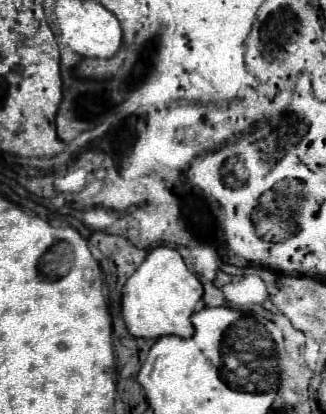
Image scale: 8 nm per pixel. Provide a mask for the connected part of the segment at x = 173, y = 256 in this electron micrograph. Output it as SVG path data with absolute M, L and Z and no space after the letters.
M160 244L148 252L144 262L134 270L122 288L122 318L126 330L134 338L158 338L158 336L180 336L192 334L190 314L202 296L200 280L186 268L178 250Z

